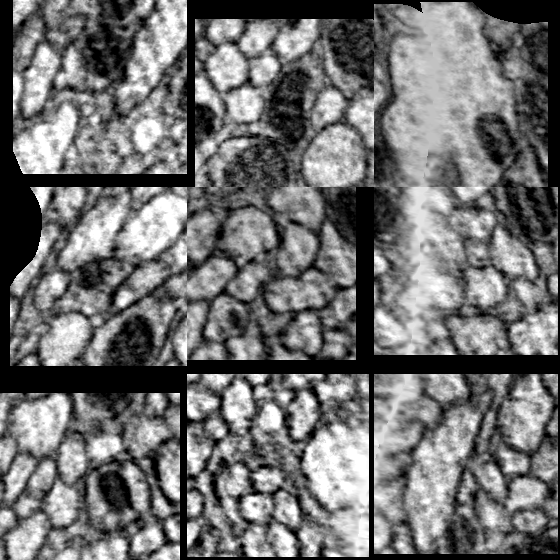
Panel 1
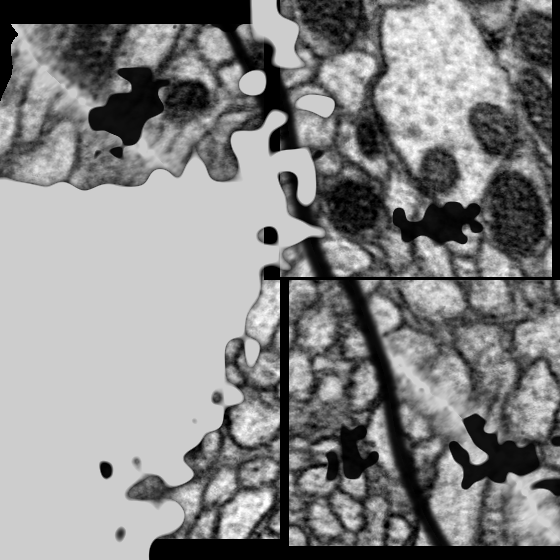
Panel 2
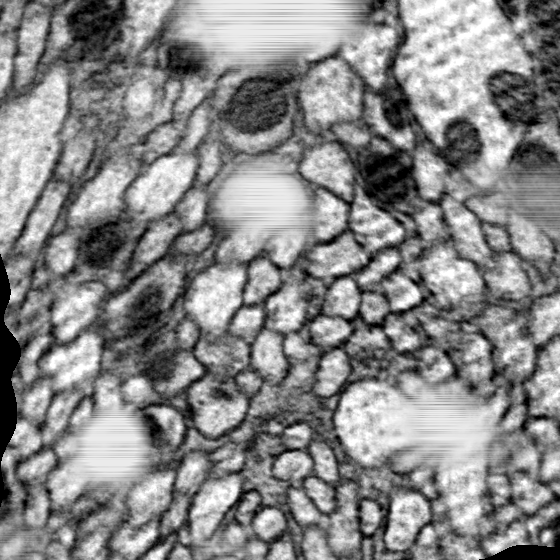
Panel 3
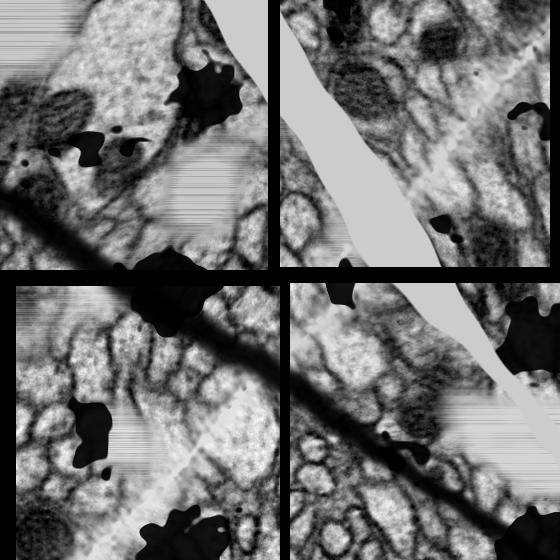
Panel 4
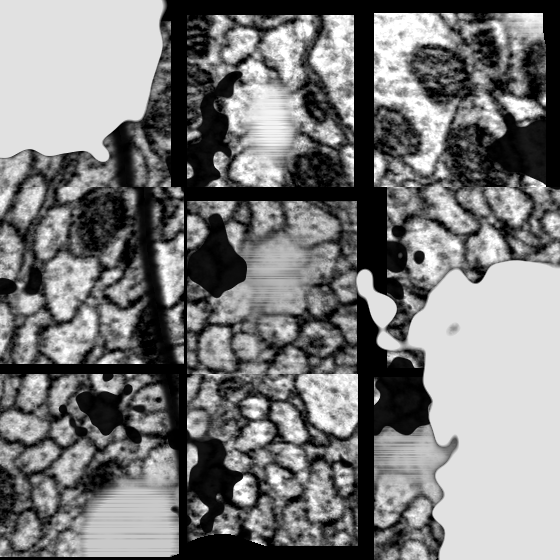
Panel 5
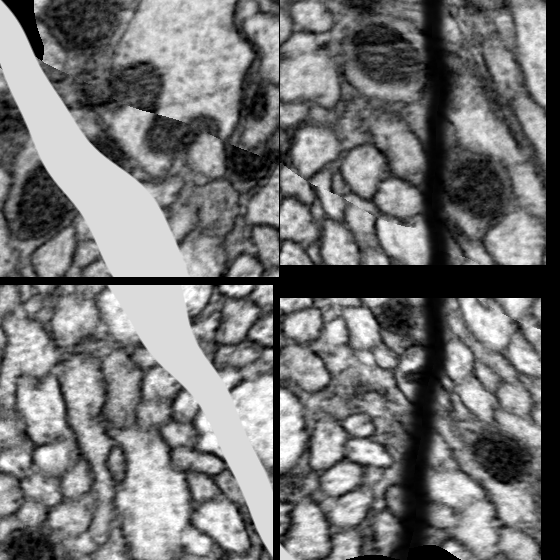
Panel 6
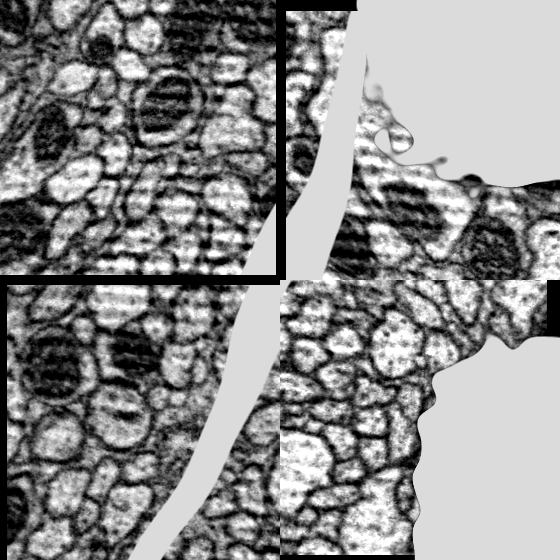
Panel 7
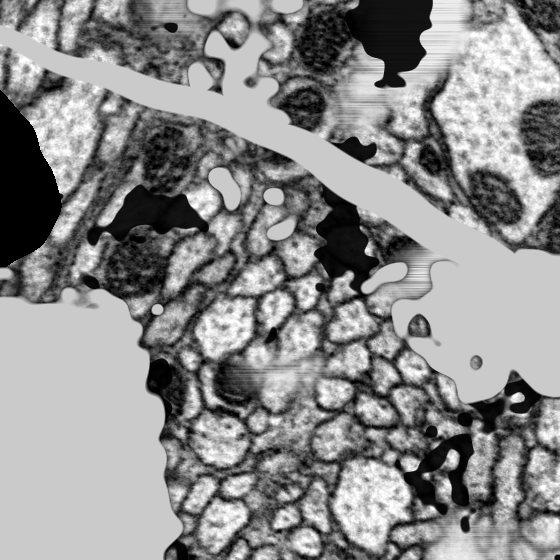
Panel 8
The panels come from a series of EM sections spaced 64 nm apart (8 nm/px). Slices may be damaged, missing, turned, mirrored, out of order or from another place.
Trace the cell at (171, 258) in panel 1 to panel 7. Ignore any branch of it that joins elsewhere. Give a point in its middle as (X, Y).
(102, 198)

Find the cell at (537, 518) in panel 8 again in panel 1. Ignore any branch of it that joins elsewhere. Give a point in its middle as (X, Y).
(512, 461)

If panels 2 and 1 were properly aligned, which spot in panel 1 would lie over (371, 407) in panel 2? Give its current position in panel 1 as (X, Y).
(307, 439)

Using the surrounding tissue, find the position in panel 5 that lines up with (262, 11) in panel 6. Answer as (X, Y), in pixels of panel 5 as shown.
(296, 19)

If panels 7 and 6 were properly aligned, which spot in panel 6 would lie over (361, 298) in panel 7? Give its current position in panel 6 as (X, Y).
(228, 228)

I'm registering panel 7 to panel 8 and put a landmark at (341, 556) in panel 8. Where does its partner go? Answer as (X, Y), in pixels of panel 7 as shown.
(278, 536)

